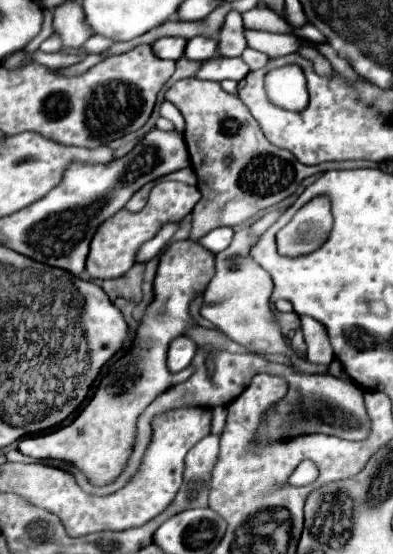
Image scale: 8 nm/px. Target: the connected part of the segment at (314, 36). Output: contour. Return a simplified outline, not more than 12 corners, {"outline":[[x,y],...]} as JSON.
{"outline":[[311,24],[291,27],[299,38],[325,42],[325,36]]}

